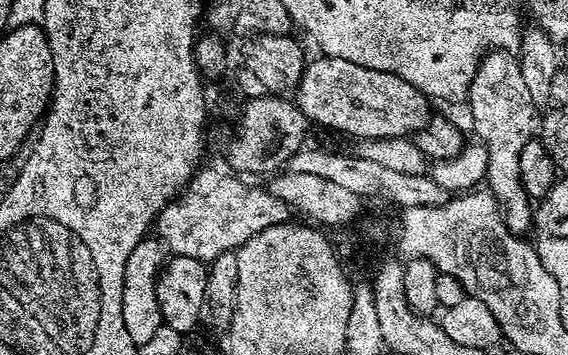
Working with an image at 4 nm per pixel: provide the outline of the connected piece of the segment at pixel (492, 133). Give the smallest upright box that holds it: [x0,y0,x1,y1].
[467,50,539,234]

